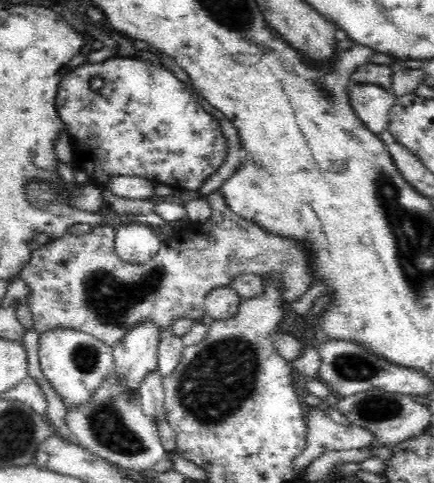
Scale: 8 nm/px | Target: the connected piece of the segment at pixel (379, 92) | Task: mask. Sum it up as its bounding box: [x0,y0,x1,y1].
[348,81,397,135]

